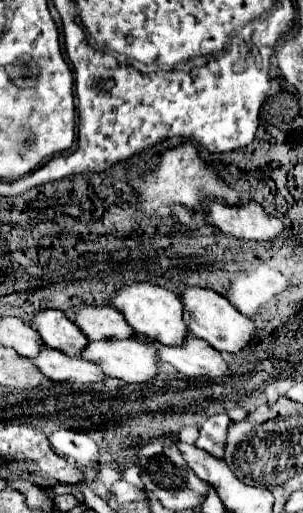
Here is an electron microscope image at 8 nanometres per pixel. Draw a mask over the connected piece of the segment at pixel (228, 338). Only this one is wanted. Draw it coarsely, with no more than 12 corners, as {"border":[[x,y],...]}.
{"border":[[215,290],[181,294],[189,334],[239,352],[253,322]]}

